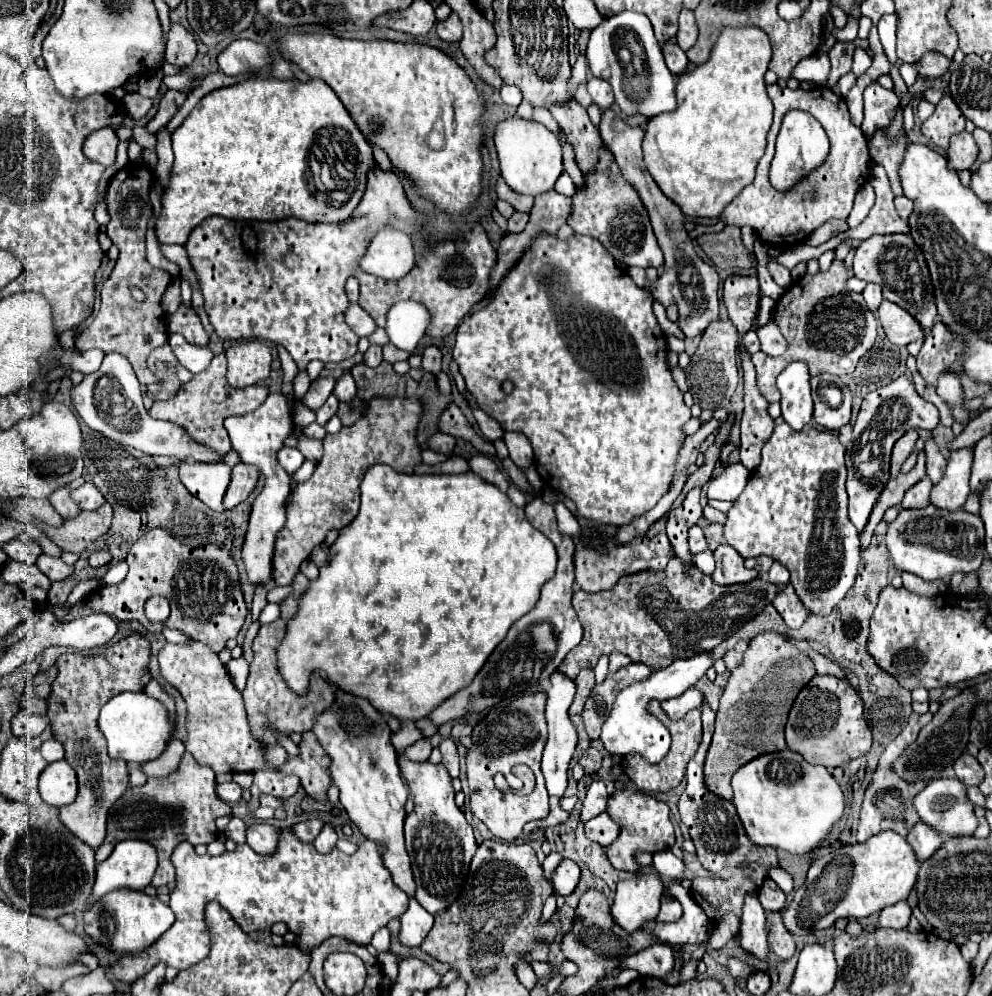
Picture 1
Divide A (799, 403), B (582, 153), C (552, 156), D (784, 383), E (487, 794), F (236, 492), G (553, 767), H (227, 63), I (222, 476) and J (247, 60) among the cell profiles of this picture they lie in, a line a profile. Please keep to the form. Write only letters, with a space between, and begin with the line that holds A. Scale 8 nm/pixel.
A D
B
C
E
F
G
H J
I

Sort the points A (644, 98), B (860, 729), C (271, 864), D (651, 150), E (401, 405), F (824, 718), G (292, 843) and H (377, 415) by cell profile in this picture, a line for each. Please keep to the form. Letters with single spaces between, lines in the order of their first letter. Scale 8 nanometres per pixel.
A
B F
C G
D
E H

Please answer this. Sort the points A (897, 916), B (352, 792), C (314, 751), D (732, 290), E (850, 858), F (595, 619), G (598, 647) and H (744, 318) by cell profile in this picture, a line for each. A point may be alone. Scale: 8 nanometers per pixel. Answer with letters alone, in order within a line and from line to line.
A
B
C
D H
E
F G

